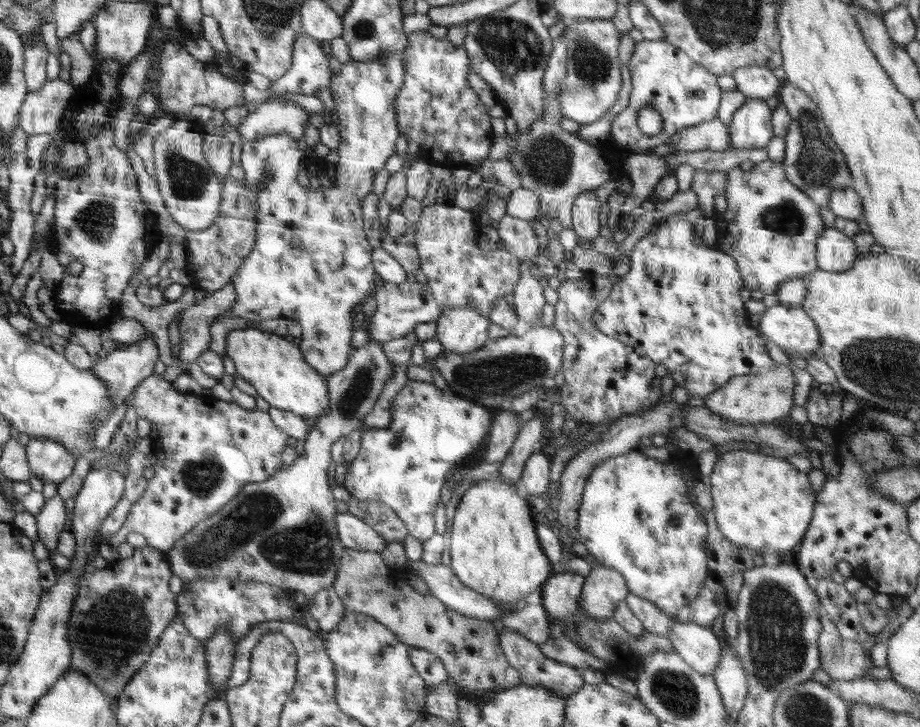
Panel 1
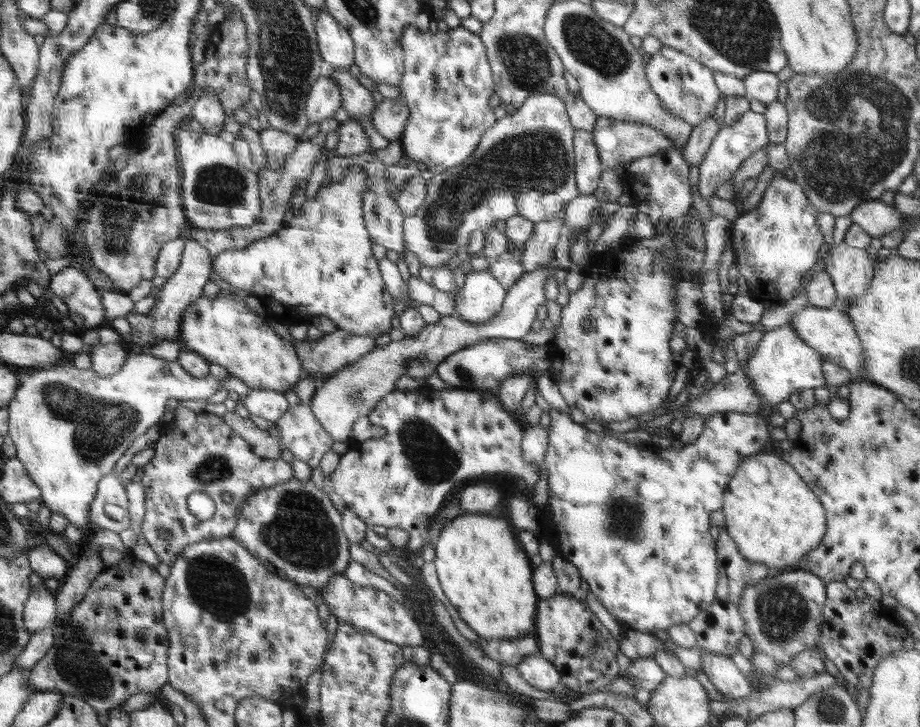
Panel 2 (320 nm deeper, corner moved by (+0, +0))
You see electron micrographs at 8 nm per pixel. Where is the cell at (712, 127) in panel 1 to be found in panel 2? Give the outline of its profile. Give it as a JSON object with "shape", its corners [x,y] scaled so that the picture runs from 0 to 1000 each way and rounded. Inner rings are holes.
{"shape":[[[649,161],[645,173],[643,187],[650,202],[651,216],[657,232],[667,232],[671,228],[683,228],[689,219],[712,213],[718,206],[735,204],[729,187],[720,184],[701,168],[670,165],[661,161]]]}

